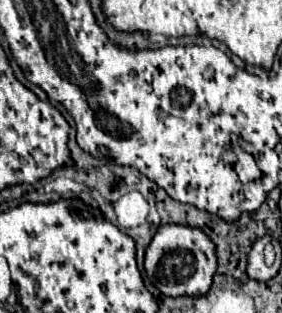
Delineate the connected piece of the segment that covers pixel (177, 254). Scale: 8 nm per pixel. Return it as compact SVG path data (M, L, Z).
M161 225L149 247L145 249L145 275L151 285L157 287L167 297L201 297L209 291L213 283L213 273L217 269L215 245L211 239L193 227L183 225Z

